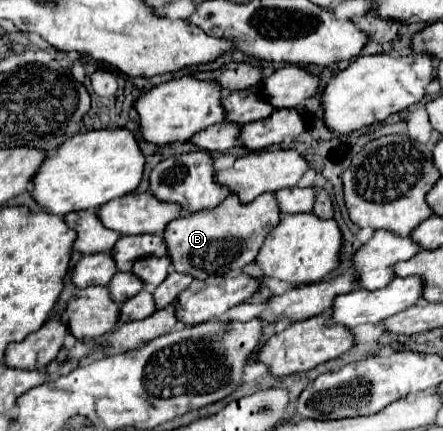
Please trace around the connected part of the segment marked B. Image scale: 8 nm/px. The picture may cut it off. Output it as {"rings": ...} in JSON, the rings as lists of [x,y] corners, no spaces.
{"rings":[[[271,193],[259,195],[247,205],[241,205],[235,195],[227,195],[215,209],[173,219],[165,227],[163,241],[175,271],[187,273],[195,279],[207,279],[211,275],[231,277],[241,273],[247,263],[255,261],[267,233],[279,223],[279,219],[279,207]]]}

